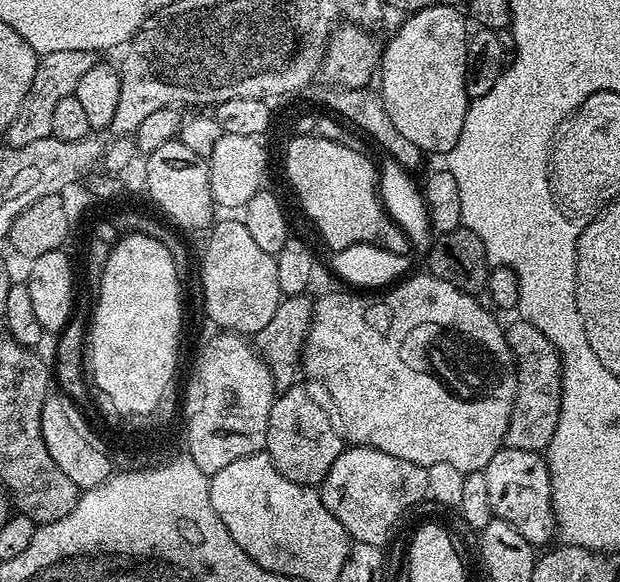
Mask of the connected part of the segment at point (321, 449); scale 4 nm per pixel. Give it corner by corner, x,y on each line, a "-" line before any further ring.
302,386
290,388
276,399
269,414
265,451
276,470
285,474
285,478
298,484
318,486
345,450
344,437
332,413
328,412

